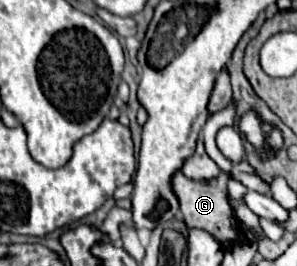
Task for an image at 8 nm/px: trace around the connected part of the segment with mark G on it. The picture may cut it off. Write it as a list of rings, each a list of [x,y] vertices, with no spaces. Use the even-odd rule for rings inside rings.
[[[224,171],[214,180],[214,183],[194,183],[192,179],[186,179],[182,173],[178,173],[178,179],[174,179],[174,191],[178,191],[178,201],[180,201],[180,211],[184,215],[184,221],[188,227],[200,227],[214,235],[214,239],[228,249],[234,245],[238,237],[238,223],[234,219],[232,207],[228,205],[228,175]]]

